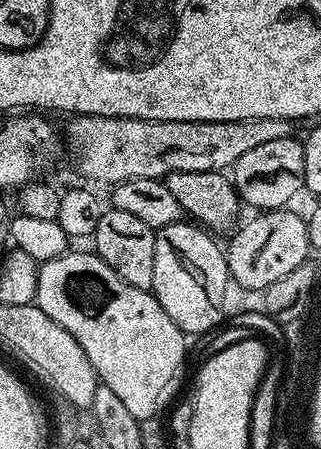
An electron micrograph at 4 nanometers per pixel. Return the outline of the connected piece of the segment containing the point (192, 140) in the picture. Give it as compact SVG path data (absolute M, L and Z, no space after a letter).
M85 117L71 118L66 133L66 149L76 160L76 169L84 177L97 181L100 185L113 187L126 180L166 179L174 171L214 171L224 173L246 151L259 147L261 143L271 143L274 139L293 136L293 122L286 119L238 119L237 121L143 121L133 117Z

